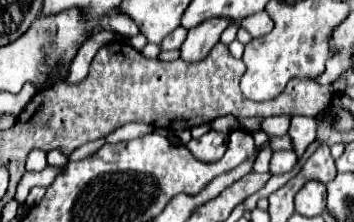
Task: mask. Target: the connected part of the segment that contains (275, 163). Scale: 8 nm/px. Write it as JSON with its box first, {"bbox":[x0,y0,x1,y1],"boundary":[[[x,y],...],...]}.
{"bbox":[270,151,298,175],"boundary":[[[276,151],[270,161],[270,173],[272,175],[290,173],[296,167],[296,163],[298,163],[298,157],[294,151]]]}

